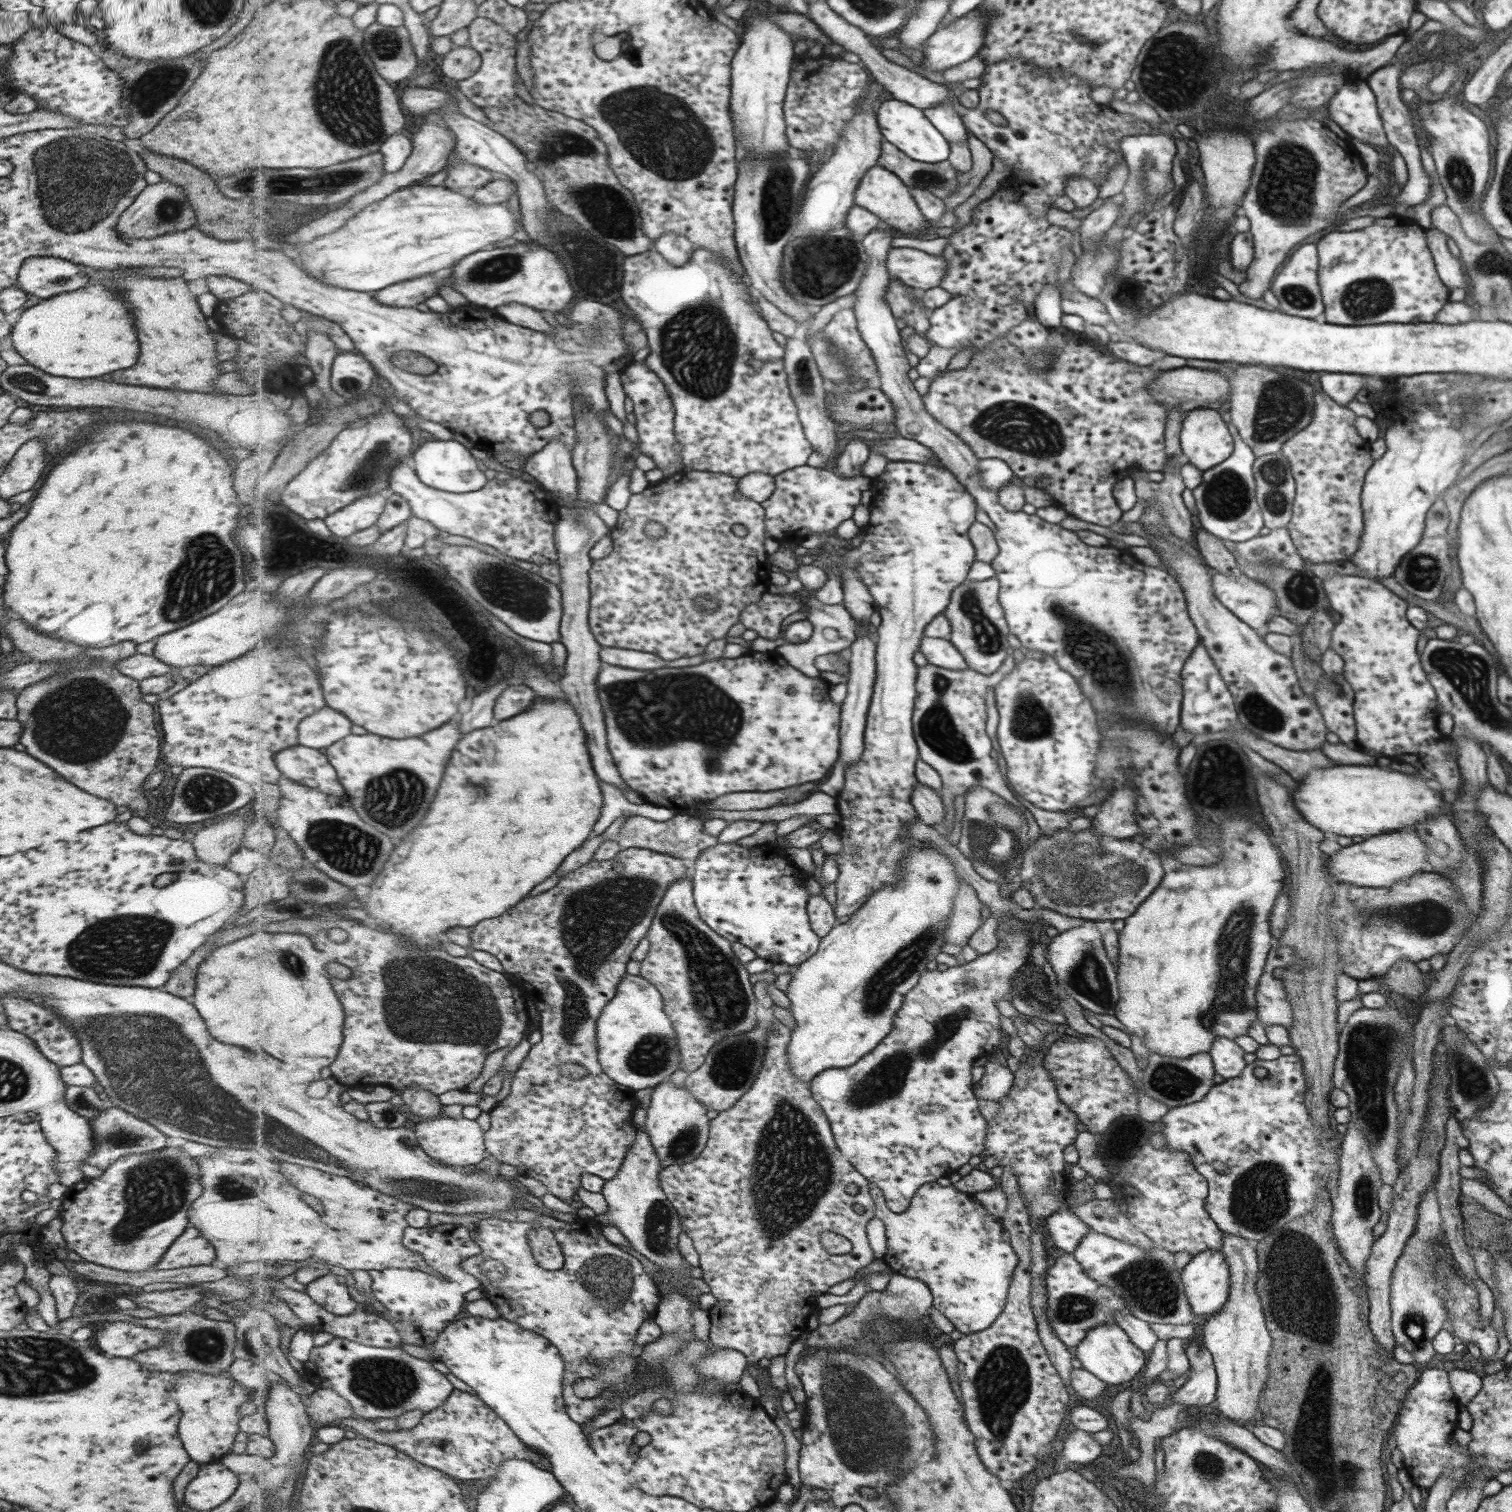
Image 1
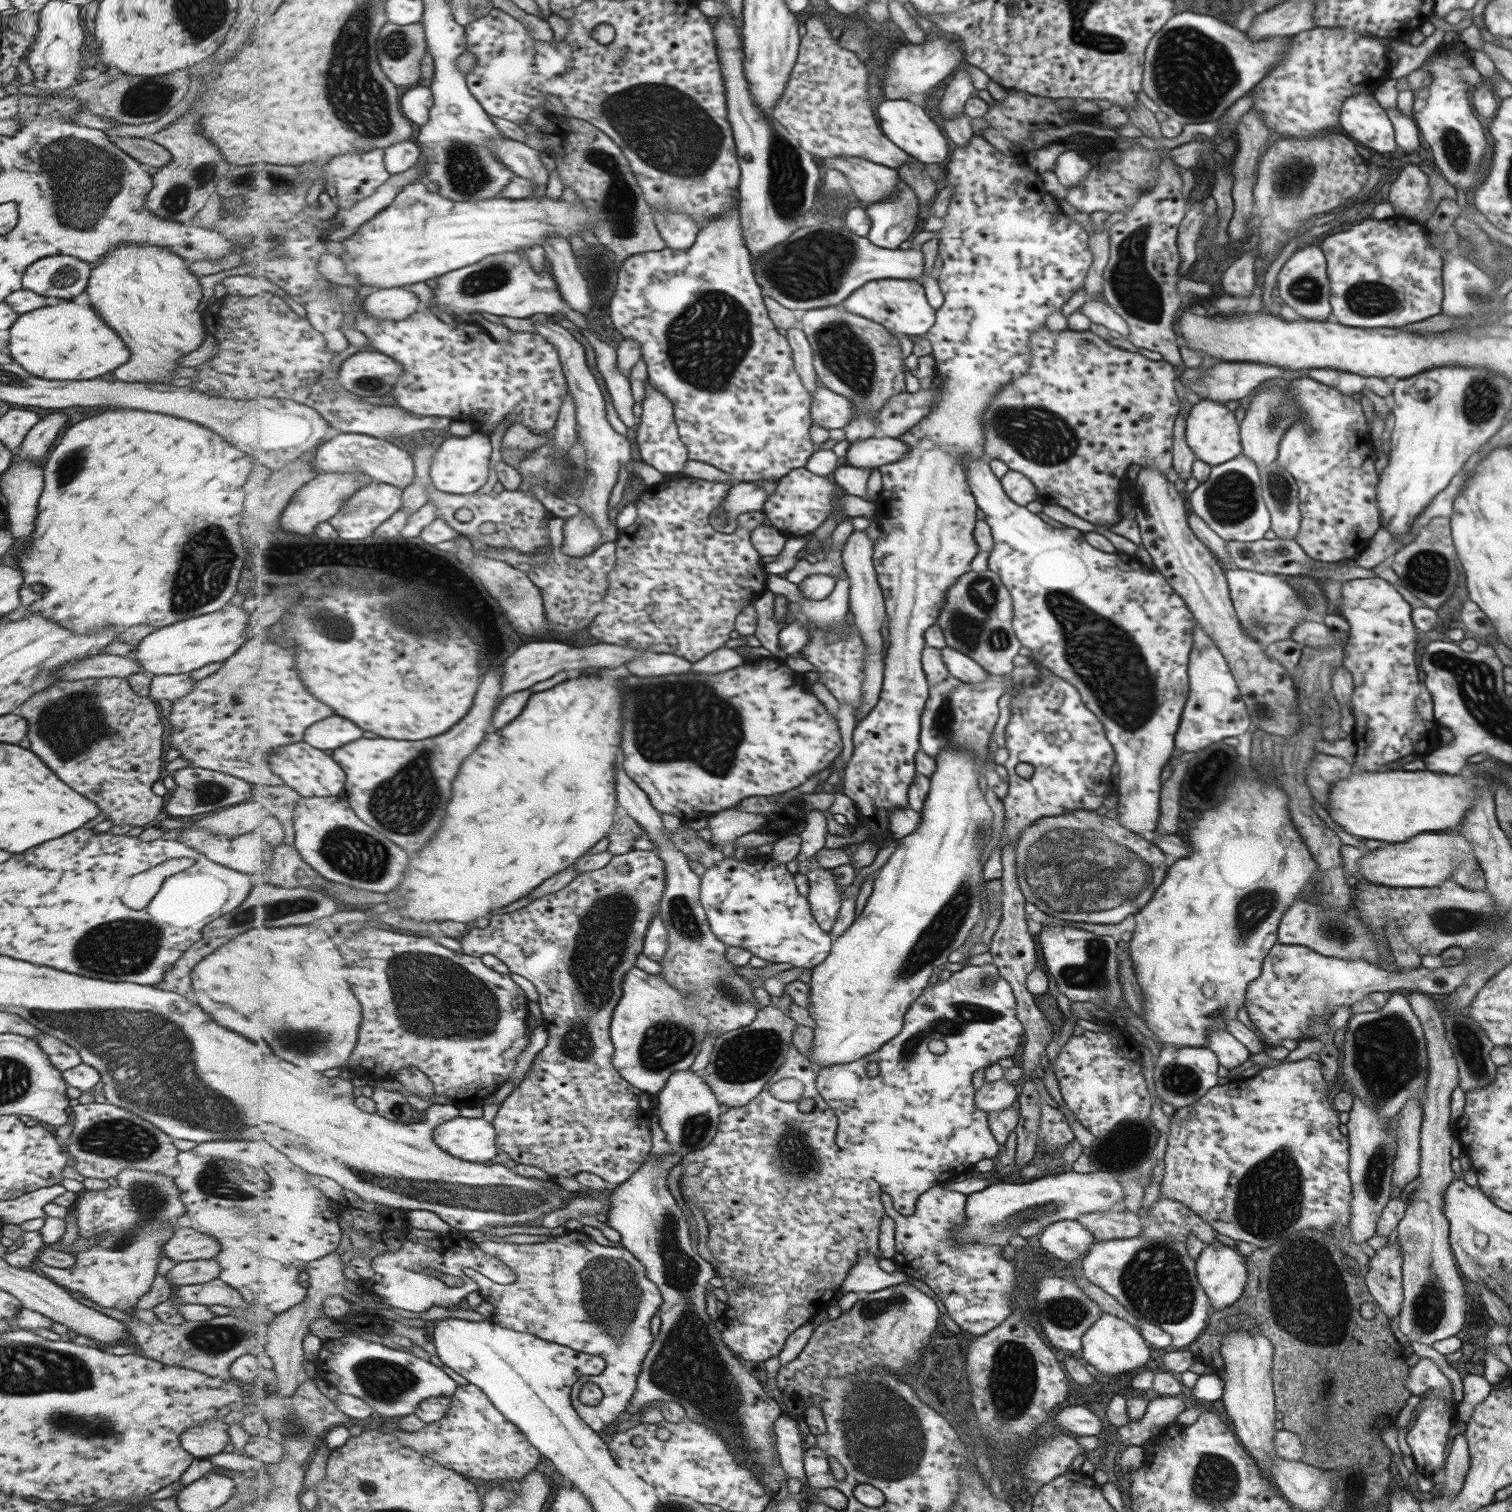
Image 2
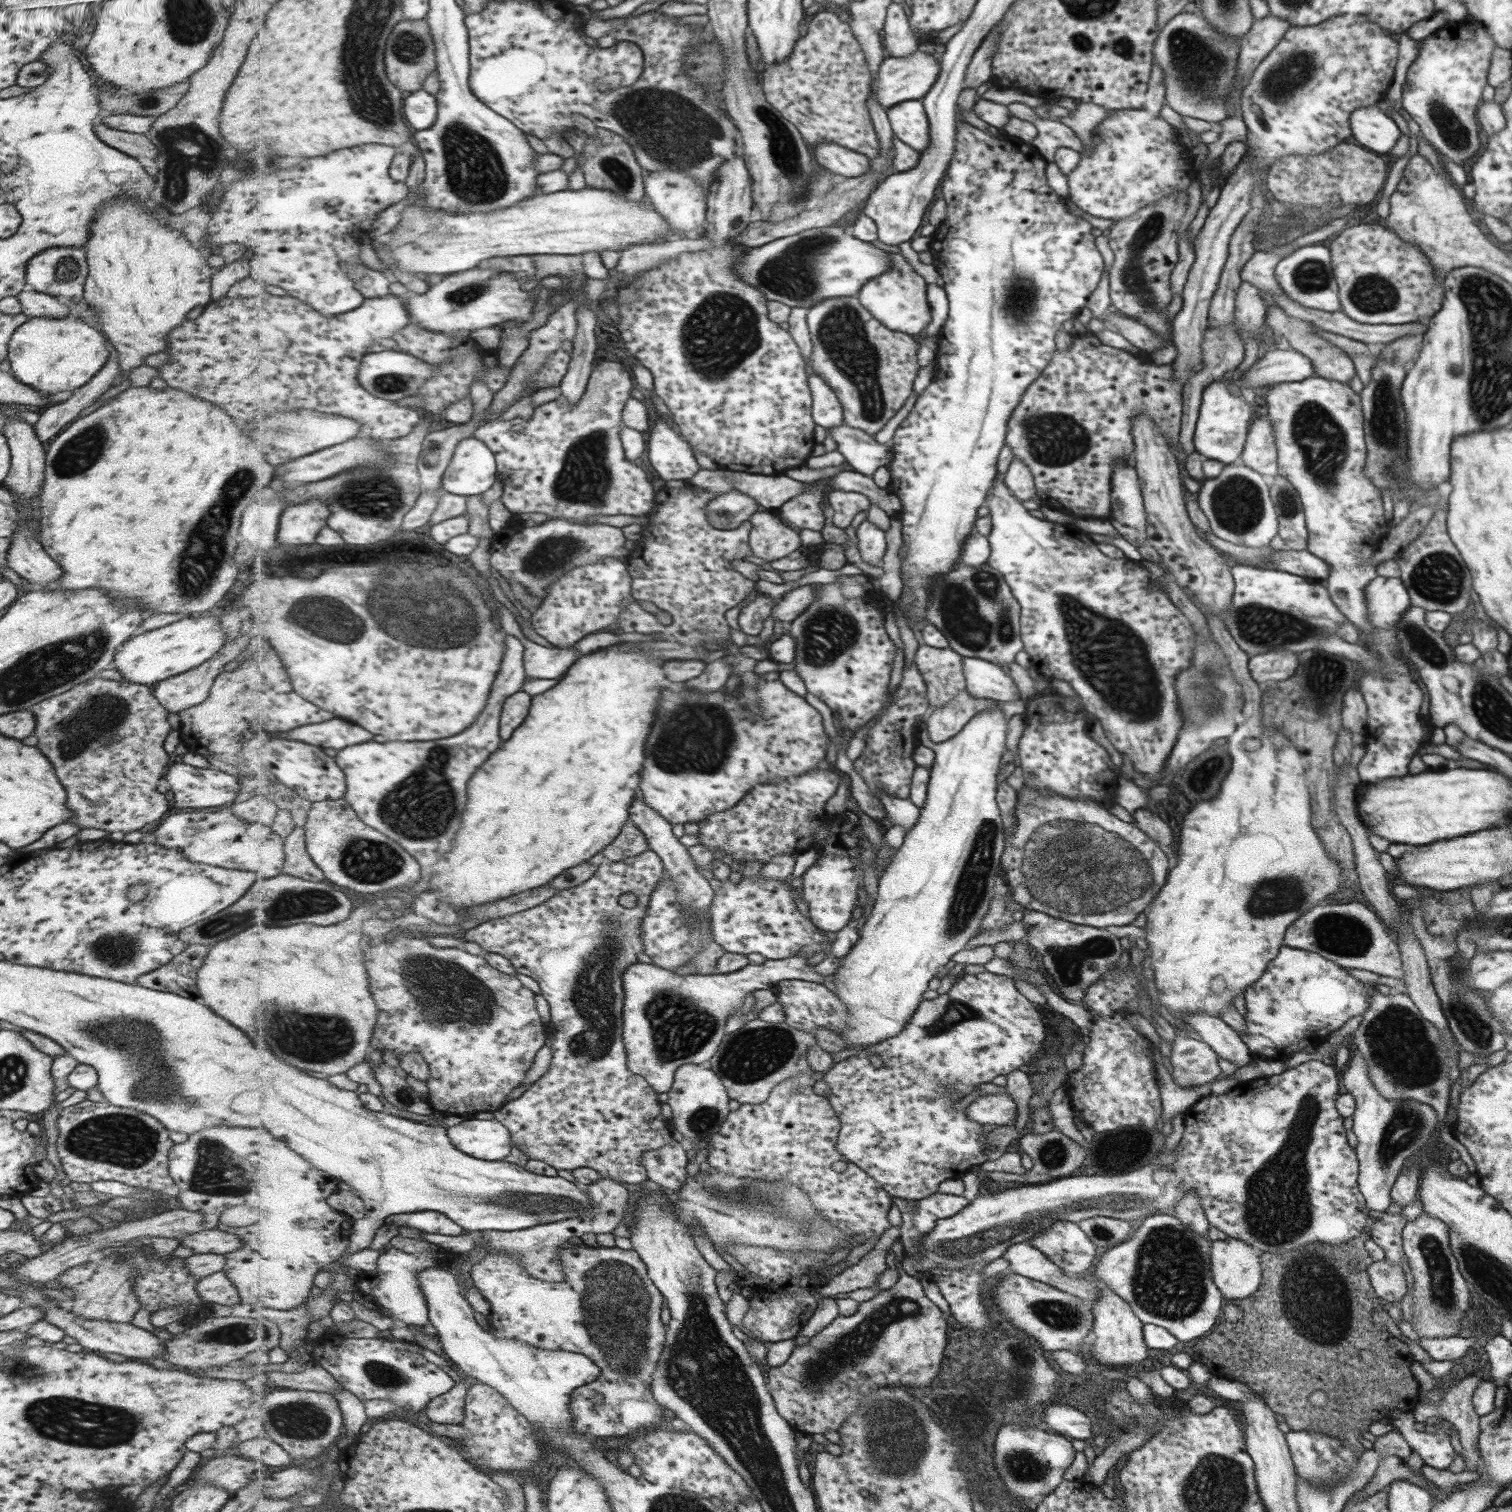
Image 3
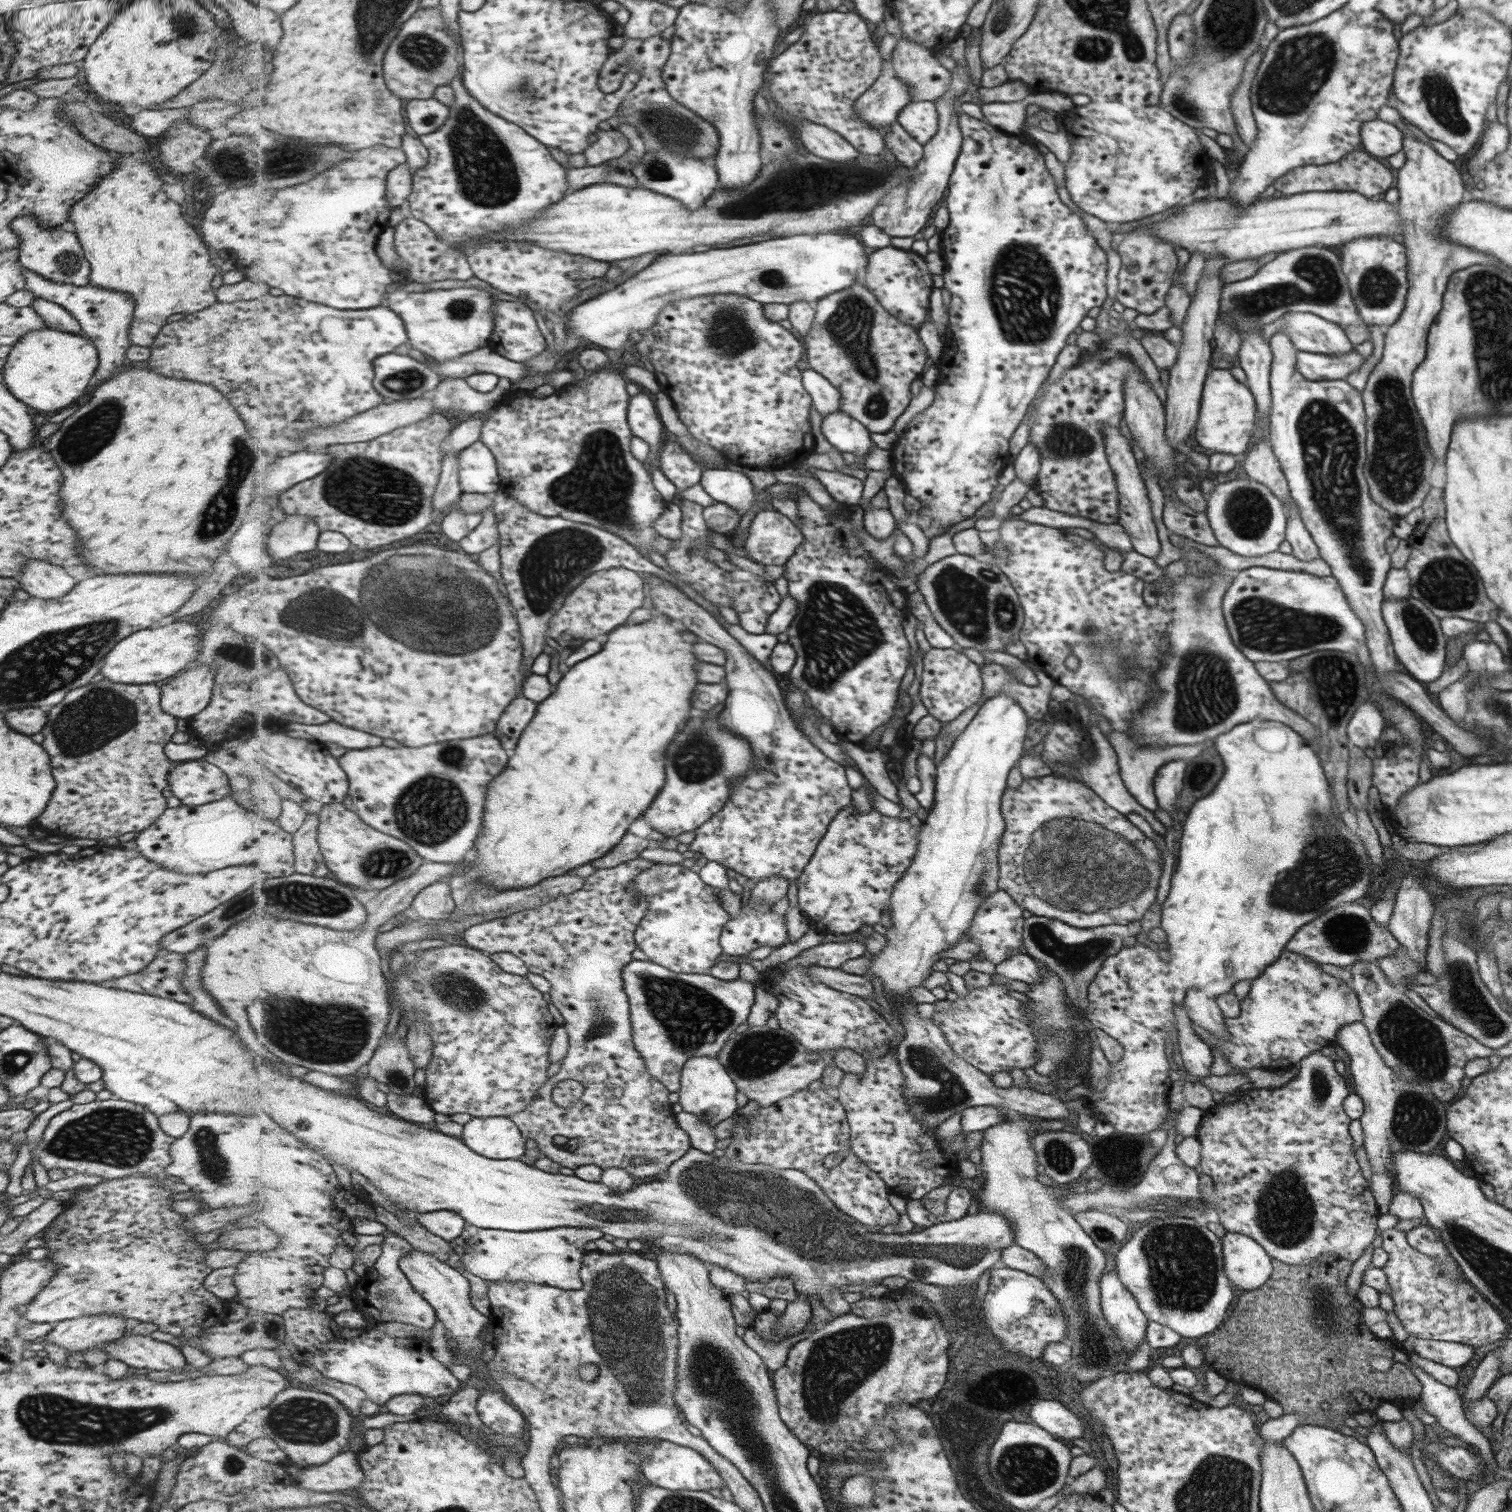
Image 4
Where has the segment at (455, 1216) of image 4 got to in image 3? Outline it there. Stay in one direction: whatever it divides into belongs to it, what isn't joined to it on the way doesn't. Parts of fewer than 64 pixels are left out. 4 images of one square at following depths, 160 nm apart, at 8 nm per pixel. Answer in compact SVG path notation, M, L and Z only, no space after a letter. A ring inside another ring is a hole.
M425 1210L423 1212L405 1212L405 1214L391 1214L385 1218L385 1224L409 1226L419 1231L431 1234L445 1234L445 1236L459 1236L465 1229L459 1226L442 1212Z

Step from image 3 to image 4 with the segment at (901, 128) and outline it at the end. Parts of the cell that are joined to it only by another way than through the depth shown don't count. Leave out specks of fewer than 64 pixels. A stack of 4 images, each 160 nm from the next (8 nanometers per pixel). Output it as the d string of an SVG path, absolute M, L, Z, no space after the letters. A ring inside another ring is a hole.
M923 100L913 101L899 114L898 124L902 124L920 145L932 140L939 131L938 114L934 102Z

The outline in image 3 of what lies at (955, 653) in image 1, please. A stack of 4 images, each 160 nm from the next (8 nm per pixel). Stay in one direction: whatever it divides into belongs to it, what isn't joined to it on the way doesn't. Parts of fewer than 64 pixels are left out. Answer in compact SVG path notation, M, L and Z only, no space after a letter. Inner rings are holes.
M962 657L965 690L971 698L989 698L1000 704L1020 698L1014 680L996 664L975 658Z

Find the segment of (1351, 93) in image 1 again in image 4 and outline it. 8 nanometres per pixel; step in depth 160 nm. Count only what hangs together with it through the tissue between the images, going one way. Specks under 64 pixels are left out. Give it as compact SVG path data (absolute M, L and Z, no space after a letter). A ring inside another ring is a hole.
M1375 118L1360 128L1363 150L1375 158L1387 158L1402 150L1402 131L1390 123Z

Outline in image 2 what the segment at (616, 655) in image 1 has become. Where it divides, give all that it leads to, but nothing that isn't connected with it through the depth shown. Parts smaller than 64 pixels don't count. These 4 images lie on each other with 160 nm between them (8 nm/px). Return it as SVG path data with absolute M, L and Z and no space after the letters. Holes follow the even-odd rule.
M646 651L645 654L634 658L627 666L633 675L647 678L689 673L693 663L676 654Z

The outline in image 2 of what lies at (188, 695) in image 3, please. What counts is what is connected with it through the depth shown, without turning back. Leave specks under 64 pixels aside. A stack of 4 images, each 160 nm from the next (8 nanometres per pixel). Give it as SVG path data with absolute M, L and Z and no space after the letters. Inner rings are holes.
M159 674L152 675L150 679L148 697L154 700L177 700L191 692L194 680L191 675L185 674Z

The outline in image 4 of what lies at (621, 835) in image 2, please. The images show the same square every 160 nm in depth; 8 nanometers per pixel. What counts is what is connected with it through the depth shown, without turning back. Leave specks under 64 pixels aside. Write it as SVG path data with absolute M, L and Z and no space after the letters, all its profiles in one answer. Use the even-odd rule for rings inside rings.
M627 833L623 840L613 850L610 850L606 857L599 858L590 864L593 864L596 869L615 868L625 862L640 858L641 852L650 847L653 847L651 838L641 838L635 836L635 834Z

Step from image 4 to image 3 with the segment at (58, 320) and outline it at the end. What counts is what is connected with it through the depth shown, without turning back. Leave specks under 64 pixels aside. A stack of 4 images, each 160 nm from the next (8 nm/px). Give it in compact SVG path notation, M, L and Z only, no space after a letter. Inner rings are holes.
M21 291L16 295L21 305L21 313L29 317L63 319L69 316L68 304L63 301L35 291Z

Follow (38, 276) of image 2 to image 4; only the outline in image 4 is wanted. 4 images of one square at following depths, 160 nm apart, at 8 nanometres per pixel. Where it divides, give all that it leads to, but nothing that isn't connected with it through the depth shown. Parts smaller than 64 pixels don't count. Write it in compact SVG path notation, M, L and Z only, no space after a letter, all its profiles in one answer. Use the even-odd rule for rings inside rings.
M33 215L17 216L8 224L18 236L18 262L21 267L55 282L69 283L77 286L89 282L90 266L83 256L82 248L76 234L66 232L60 227L44 227Z

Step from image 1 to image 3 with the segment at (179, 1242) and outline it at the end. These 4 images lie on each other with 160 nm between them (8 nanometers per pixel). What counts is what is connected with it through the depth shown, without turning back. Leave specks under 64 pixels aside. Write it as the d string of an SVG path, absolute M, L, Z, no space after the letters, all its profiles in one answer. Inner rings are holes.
M202 1229L193 1234L185 1234L178 1238L179 1245L191 1248L194 1254L215 1253L227 1255L243 1245L241 1236L218 1229Z

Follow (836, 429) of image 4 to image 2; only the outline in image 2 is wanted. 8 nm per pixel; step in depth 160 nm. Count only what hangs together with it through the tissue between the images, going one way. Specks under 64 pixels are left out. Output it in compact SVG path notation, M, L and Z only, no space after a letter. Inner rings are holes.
M879 435L850 443L844 462L859 468L880 468L901 460L911 450L899 437Z

